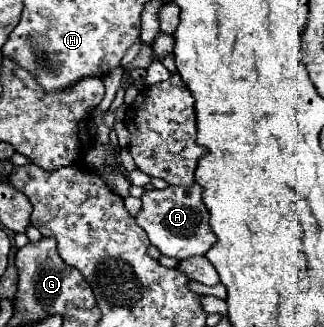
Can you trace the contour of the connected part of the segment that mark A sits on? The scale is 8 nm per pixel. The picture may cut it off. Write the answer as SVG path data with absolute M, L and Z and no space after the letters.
M198 183L182 187L152 189L142 195L142 209L136 215L138 225L148 233L150 245L154 245L162 255L188 259L194 255L206 255L210 245L214 245L216 235L208 223L208 209L202 203L202 187Z

